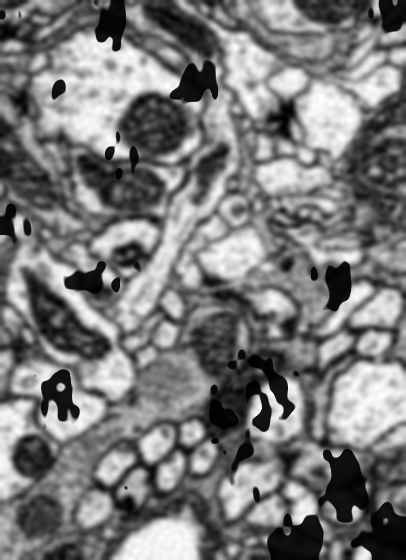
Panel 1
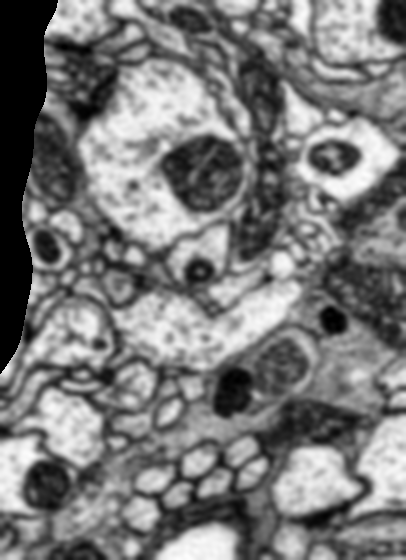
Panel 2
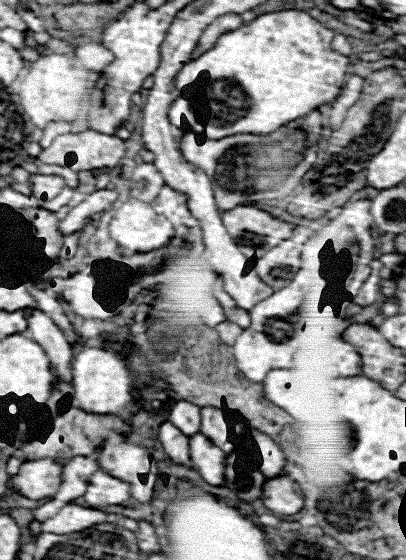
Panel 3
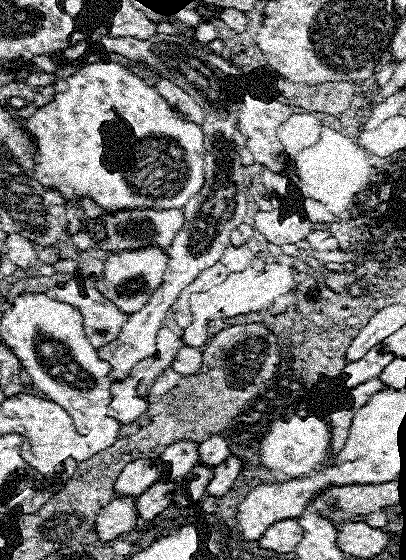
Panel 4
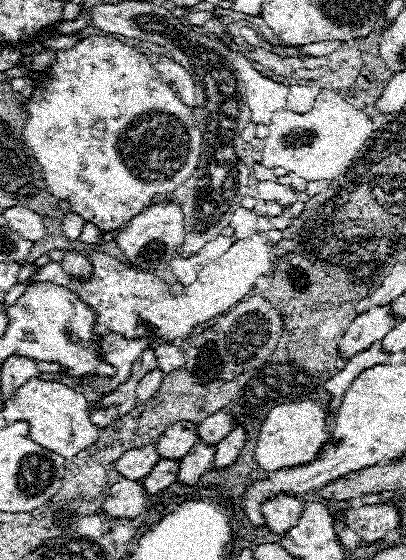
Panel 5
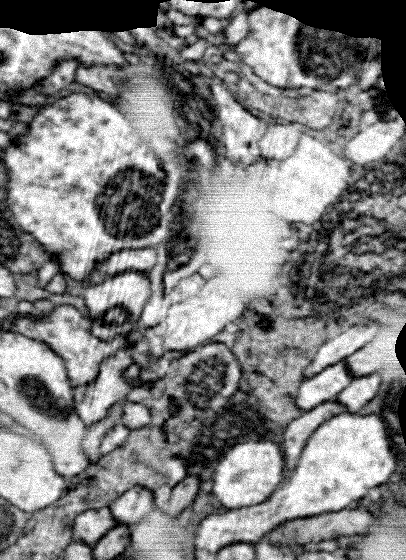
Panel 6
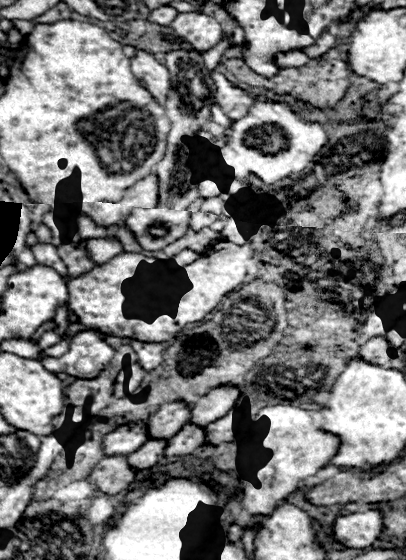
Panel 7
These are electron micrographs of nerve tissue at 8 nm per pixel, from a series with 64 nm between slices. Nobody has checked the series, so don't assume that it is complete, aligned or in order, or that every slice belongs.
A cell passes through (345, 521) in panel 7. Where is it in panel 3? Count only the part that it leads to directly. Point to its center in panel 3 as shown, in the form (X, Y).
(40, 479)

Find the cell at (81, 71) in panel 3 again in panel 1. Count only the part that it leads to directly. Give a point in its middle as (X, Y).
(331, 117)

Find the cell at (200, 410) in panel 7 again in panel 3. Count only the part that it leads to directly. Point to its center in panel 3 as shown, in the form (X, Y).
(185, 417)

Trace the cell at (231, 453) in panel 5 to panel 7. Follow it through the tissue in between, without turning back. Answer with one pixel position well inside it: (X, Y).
(224, 431)

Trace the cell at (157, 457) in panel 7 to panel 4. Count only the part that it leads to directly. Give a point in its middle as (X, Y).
(154, 502)

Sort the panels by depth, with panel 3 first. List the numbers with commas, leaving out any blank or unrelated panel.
3, 1, 4, 6, 5, 2, 7

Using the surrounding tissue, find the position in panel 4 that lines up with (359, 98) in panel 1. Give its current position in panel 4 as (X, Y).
(368, 152)

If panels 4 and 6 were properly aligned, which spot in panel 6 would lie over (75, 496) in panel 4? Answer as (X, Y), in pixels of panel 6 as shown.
(25, 549)

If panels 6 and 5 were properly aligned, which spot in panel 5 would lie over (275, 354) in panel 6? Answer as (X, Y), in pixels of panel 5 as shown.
(309, 312)

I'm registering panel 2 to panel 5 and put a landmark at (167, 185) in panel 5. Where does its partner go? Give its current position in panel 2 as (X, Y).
(214, 213)

